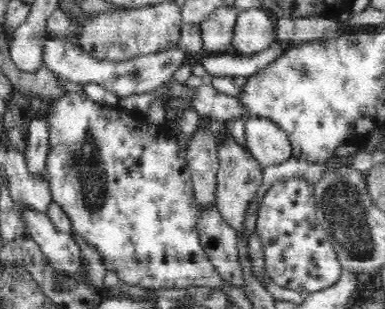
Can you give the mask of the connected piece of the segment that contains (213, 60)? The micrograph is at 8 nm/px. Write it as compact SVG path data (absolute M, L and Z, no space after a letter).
M276 39L274 45L252 57L245 57L242 53L226 52L213 53L209 57L203 57L200 63L205 67L207 75L210 76L230 76L230 77L250 77L262 71L269 63L278 59L283 54L280 41Z

